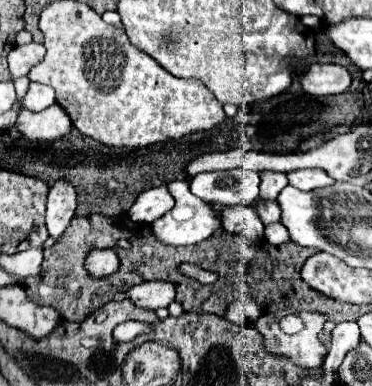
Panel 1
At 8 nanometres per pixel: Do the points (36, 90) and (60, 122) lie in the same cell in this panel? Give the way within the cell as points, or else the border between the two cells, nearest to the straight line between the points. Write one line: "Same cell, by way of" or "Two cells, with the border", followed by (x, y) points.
Two cells, with the border (21, 104), (24, 108), (30, 109), (32, 112), (39, 112), (43, 109), (47, 109), (47, 107), (56, 104)

